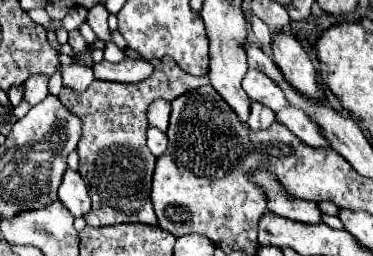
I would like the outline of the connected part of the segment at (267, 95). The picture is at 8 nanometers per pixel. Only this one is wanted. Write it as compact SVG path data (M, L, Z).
M249 70L243 78L243 90L247 92L247 96L255 102L265 104L271 110L281 110L291 106L285 92L279 88L277 82L273 82L269 76L265 76L259 70Z

